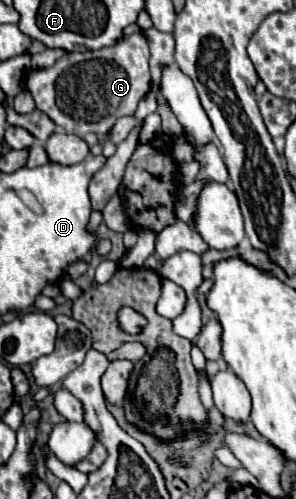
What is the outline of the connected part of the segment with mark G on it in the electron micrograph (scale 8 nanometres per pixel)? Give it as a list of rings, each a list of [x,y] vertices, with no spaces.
[[[137,32],[117,46],[109,46],[105,50],[65,54],[49,68],[31,70],[25,86],[31,92],[37,108],[65,132],[77,136],[87,132],[109,136],[115,120],[125,114],[133,114],[137,102],[151,86],[147,38]]]

